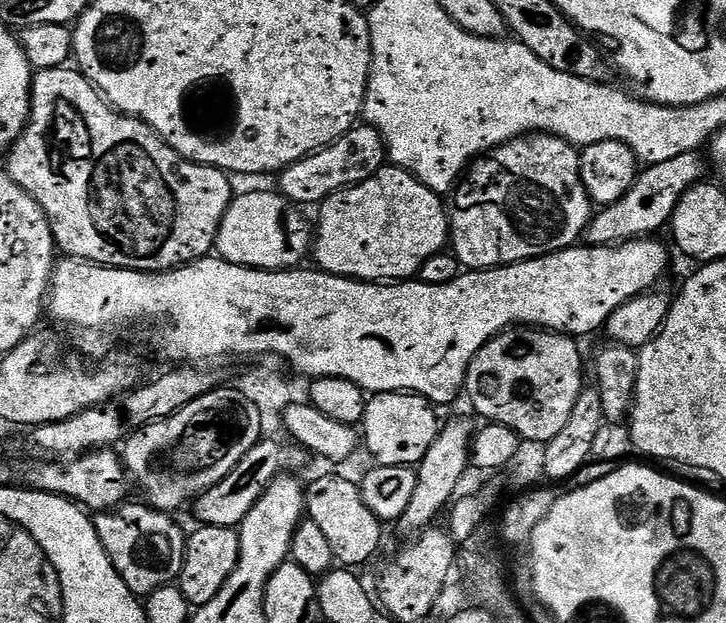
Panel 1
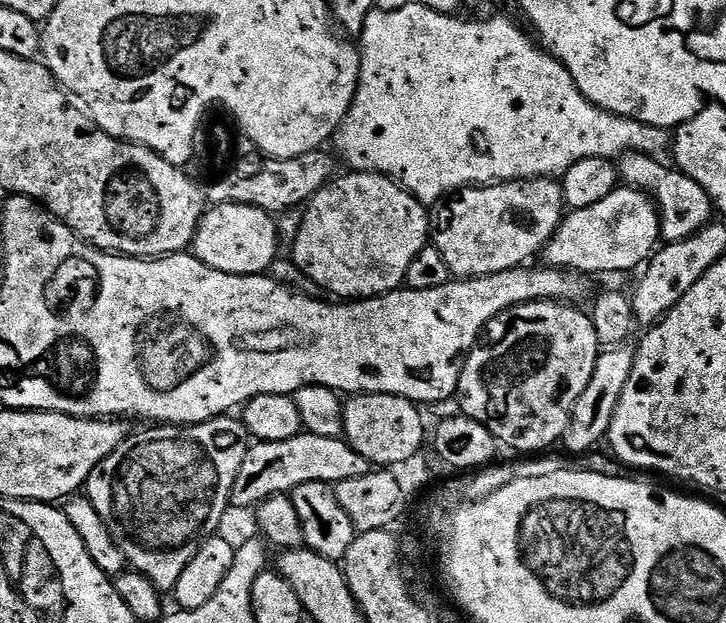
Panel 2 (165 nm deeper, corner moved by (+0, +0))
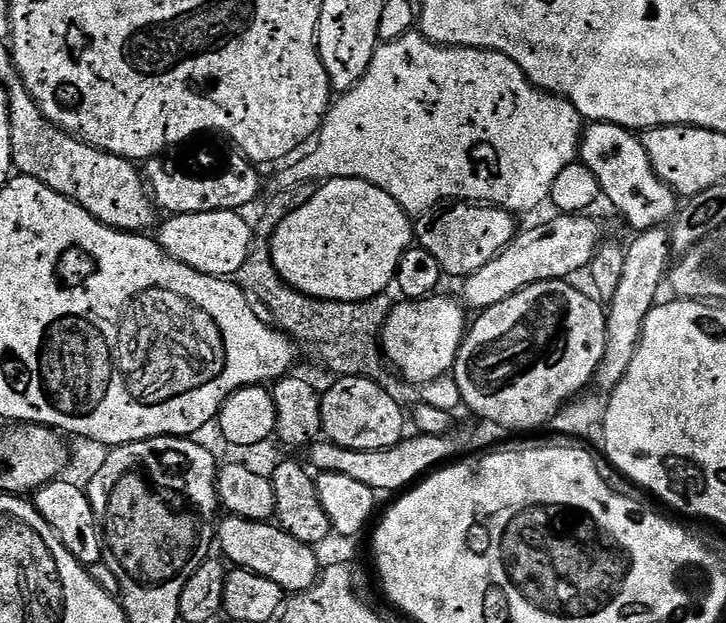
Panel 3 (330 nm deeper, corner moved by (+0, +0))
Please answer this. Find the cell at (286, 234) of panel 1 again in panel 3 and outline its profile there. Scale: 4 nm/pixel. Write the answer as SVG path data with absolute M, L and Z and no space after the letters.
M239 211L235 212L203 212L202 214L182 214L181 216L169 215L168 221L161 223L158 228L158 243L164 251L170 253L178 262L190 266L207 276L221 278L235 277L236 271L242 266L242 262L248 260L252 249L254 233L252 228L243 220Z

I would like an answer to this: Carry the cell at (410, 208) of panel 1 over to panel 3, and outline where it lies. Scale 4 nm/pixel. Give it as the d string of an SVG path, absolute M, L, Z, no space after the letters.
M358 178L323 181L306 206L279 221L270 235L272 264L285 284L319 300L369 300L387 293L403 254L414 244L414 224L386 190Z

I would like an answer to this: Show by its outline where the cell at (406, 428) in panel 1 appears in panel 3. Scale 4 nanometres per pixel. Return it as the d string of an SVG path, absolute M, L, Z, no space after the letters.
M341 376L320 397L323 435L333 444L350 450L386 450L405 439L405 409L382 386L365 376Z

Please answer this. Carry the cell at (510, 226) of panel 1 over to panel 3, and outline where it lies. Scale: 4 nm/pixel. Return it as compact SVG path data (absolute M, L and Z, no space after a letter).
M460 202L455 206L437 206L428 212L421 212L414 220L414 240L434 256L438 266L446 275L465 277L482 270L502 249L518 235L517 217L505 208L498 208L479 202Z

